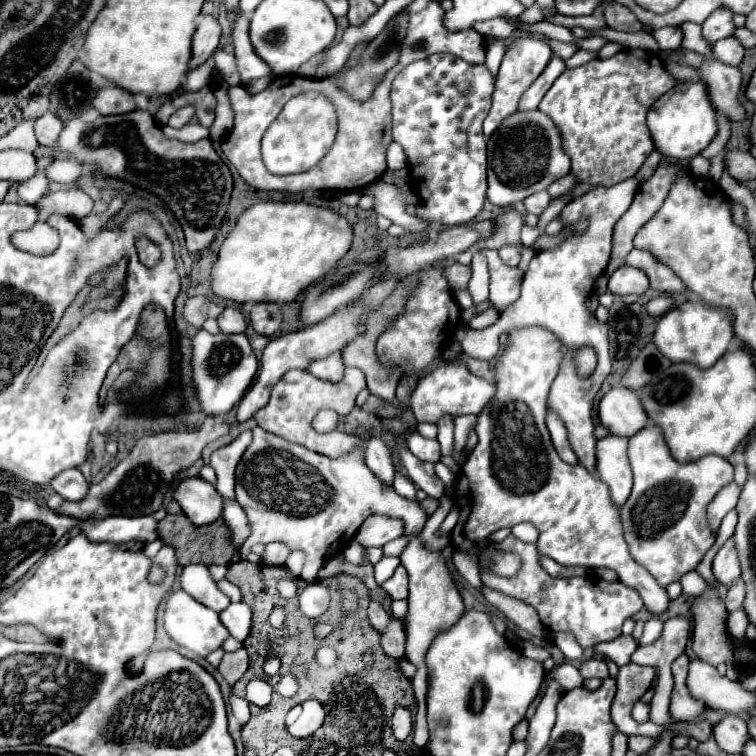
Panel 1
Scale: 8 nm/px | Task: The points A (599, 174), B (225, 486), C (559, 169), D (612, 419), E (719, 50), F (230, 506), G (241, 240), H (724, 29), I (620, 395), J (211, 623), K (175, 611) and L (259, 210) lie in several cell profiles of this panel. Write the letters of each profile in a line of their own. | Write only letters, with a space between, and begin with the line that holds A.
A
B
C
D I
E
F
G L
H
J K

